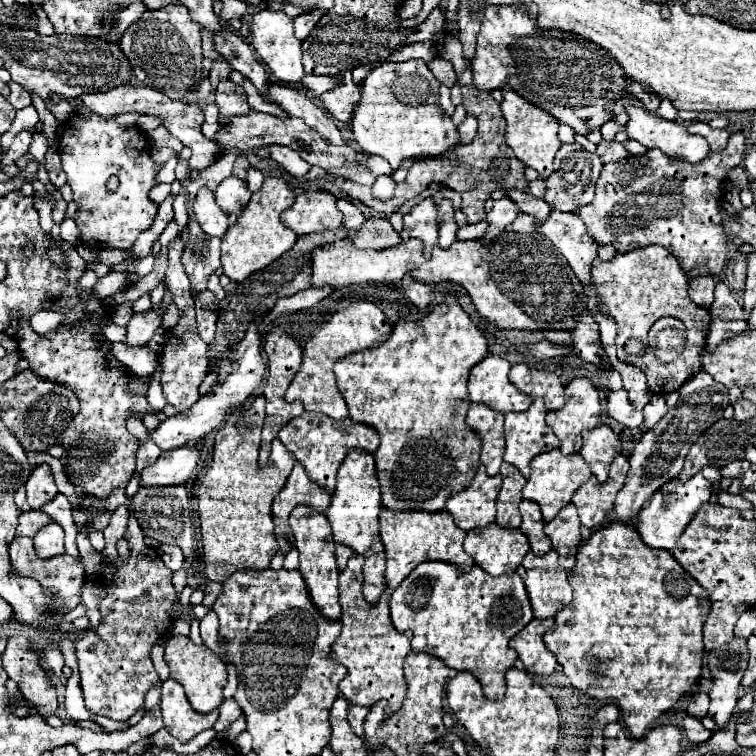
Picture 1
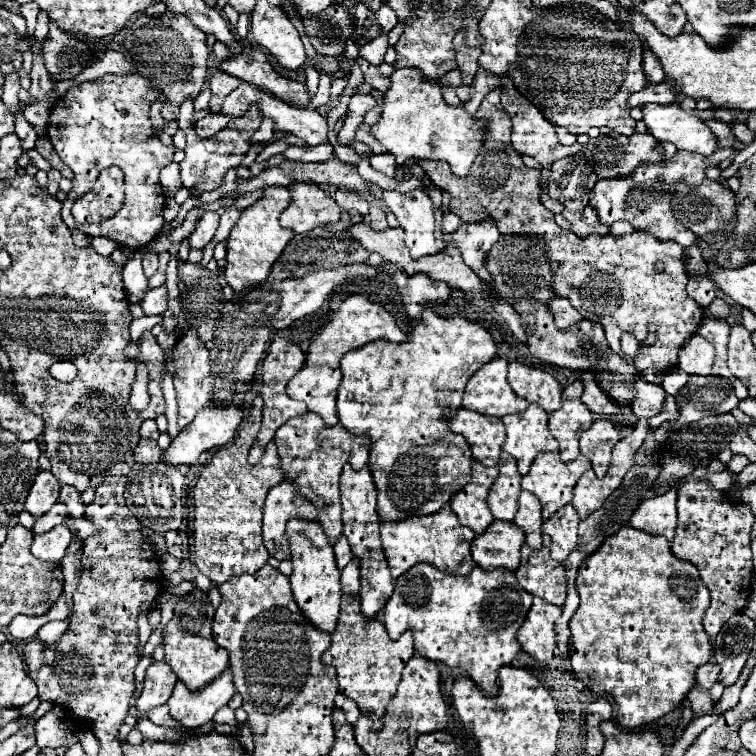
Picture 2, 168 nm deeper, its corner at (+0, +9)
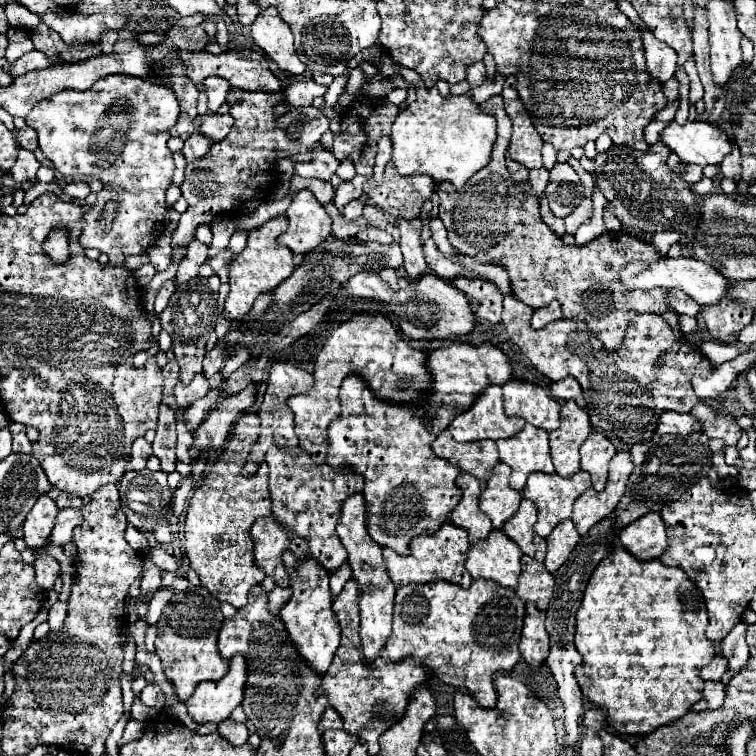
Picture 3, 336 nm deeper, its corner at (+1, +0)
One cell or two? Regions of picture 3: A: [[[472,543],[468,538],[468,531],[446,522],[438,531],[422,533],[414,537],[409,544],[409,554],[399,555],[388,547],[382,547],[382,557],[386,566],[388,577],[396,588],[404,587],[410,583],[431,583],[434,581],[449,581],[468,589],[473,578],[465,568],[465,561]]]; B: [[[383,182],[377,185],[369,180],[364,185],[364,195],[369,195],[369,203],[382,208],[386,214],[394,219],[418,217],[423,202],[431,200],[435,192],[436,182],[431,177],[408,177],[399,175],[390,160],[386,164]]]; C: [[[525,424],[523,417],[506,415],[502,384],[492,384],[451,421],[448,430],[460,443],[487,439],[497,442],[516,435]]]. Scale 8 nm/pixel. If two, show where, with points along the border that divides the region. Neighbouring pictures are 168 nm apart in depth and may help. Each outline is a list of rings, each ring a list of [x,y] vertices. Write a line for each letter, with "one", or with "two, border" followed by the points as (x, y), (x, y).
A: one
B: one
C: one

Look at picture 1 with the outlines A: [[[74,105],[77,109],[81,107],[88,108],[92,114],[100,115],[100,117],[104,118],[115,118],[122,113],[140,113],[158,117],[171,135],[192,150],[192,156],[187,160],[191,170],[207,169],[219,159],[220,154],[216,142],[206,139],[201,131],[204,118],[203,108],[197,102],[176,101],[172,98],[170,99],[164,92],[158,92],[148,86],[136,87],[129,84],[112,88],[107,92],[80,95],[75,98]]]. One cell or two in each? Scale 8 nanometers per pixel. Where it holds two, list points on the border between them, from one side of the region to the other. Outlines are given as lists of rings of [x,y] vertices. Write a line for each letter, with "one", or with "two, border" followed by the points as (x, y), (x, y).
A: one

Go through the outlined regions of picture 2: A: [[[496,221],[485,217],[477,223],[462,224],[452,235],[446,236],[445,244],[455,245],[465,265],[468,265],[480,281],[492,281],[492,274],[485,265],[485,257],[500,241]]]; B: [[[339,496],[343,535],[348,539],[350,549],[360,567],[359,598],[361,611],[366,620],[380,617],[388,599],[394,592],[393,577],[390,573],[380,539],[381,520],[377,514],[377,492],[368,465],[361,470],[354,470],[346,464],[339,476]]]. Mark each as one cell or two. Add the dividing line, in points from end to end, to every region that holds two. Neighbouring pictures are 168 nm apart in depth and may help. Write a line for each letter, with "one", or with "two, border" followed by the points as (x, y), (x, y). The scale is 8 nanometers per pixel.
A: one
B: one

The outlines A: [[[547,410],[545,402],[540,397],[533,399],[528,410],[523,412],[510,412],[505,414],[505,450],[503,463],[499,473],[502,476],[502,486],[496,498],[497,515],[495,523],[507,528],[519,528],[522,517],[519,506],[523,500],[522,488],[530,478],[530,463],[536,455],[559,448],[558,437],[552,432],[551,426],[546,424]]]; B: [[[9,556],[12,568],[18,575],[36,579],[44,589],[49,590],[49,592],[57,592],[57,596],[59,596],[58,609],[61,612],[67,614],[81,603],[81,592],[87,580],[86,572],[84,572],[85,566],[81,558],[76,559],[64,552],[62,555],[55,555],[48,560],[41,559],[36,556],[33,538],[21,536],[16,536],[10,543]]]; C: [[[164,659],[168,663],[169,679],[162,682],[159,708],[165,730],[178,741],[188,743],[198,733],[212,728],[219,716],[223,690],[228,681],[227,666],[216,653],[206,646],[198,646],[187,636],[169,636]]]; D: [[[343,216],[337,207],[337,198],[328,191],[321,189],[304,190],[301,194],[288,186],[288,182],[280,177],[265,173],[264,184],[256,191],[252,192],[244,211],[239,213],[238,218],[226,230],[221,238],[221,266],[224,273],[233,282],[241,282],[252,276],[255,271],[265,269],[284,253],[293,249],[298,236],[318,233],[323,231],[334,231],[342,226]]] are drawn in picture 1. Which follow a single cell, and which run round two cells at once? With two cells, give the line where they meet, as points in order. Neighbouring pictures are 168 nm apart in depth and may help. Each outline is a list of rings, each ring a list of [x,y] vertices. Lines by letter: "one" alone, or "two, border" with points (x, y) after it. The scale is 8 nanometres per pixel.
A: two, border (503, 462), (507, 461), (512, 464), (526, 478)
B: one
C: two, border (169, 678), (173, 678), (181, 686), (189, 704), (197, 712), (207, 713), (217, 708)
D: two, border (298, 193), (291, 205), (280, 215), (280, 219), (283, 224), (299, 235)

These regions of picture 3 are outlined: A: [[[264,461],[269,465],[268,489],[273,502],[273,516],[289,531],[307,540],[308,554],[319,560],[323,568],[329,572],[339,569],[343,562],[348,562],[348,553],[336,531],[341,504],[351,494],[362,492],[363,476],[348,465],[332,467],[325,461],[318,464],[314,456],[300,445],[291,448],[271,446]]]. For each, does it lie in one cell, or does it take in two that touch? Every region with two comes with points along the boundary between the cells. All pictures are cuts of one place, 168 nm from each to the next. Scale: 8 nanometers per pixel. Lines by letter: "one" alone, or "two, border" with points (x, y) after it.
A: one

